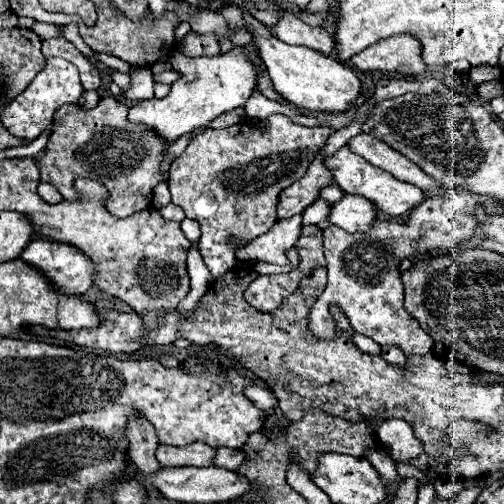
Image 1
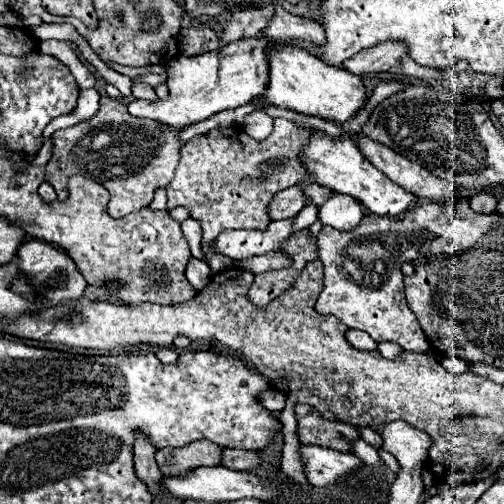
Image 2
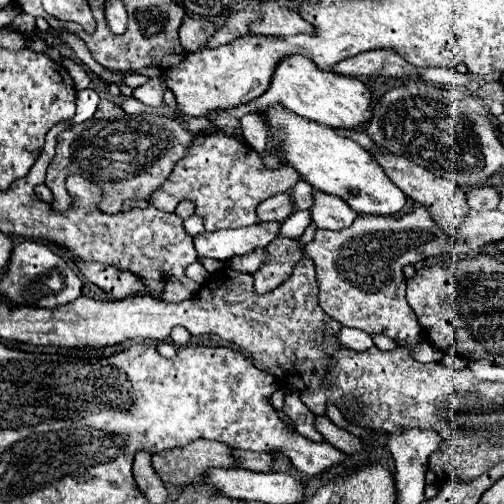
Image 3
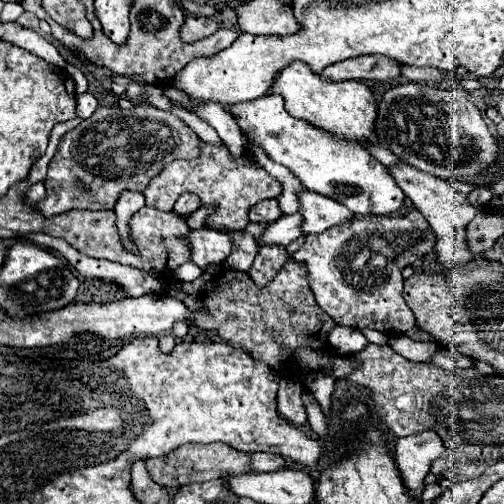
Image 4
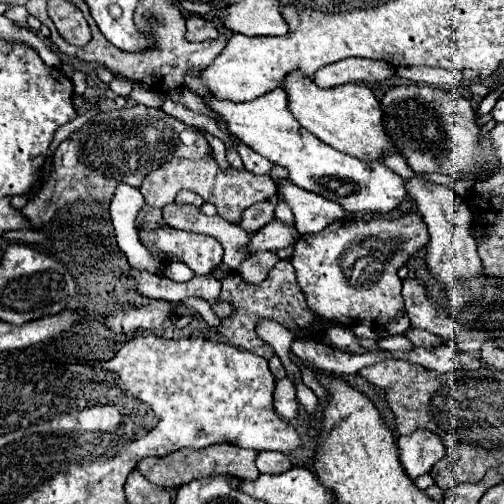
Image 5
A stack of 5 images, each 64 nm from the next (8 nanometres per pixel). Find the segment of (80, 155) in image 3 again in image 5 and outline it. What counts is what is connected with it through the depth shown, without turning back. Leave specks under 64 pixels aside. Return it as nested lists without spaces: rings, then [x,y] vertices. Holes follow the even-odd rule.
[[[142,104],[98,114],[78,132],[74,132],[70,140],[78,142],[78,158],[70,162],[56,160],[54,172],[42,184],[40,192],[20,210],[22,216],[30,222],[32,230],[40,230],[46,222],[52,220],[56,210],[70,202],[110,202],[118,182],[140,186],[140,180],[144,180],[148,174],[148,166],[164,164],[164,150],[174,150],[172,156],[190,160],[200,160],[212,154],[212,148],[200,130],[178,122],[162,110],[146,108]]]

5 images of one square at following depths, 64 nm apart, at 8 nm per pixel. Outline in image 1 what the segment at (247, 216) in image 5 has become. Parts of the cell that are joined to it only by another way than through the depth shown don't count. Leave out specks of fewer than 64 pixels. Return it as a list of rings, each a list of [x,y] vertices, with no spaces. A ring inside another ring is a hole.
[[[320,160],[308,166],[308,172],[300,182],[294,182],[279,194],[277,217],[279,220],[302,214],[316,198],[320,188],[328,186],[328,172],[320,168]]]

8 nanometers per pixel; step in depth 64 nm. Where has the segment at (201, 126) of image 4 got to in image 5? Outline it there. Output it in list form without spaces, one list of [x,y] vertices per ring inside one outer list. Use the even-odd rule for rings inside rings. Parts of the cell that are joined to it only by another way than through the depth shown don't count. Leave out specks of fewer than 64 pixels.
[[[208,136],[208,140],[210,140],[210,144],[212,144],[212,150],[214,150],[214,160],[216,160],[218,168],[220,168],[222,172],[226,172],[226,170],[230,168],[230,164],[226,162],[226,146],[224,146],[218,138],[214,138],[214,136]]]

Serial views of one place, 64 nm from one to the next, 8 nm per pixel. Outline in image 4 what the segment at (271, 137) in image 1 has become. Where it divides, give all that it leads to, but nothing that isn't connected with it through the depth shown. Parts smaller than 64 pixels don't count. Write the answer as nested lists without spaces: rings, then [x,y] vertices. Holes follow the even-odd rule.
[[[202,142],[202,152],[196,160],[172,160],[160,174],[150,180],[142,194],[146,198],[146,206],[170,212],[182,192],[192,192],[200,196],[204,206],[216,206],[216,212],[210,216],[210,220],[206,220],[210,226],[244,230],[250,222],[248,210],[260,200],[278,198],[280,190],[280,182],[272,178],[264,168],[256,168],[256,164],[252,164],[246,156],[232,158],[224,144],[212,146]]]

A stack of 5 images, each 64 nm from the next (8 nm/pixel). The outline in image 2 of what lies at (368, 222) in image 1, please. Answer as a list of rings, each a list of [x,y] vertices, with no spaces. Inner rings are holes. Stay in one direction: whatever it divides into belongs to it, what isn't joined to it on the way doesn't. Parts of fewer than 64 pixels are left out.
[[[330,194],[328,200],[318,206],[318,220],[324,226],[336,228],[336,230],[352,230],[356,224],[360,224],[362,216],[366,216],[364,208],[356,204],[350,196],[340,196],[340,194]]]

